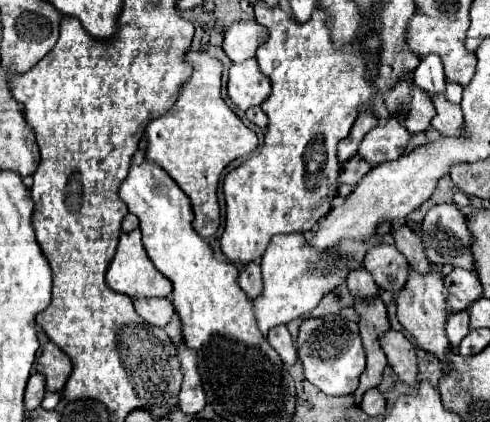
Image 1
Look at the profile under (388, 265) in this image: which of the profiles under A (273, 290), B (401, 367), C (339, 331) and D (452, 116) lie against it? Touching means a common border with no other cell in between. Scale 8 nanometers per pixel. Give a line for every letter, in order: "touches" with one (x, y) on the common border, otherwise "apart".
A: touches (372, 248)
B: apart
C: apart
D: apart

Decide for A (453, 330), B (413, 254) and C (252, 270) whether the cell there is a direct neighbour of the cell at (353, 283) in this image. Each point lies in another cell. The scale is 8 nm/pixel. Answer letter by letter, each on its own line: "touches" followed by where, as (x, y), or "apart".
A: apart
B: apart
C: apart

